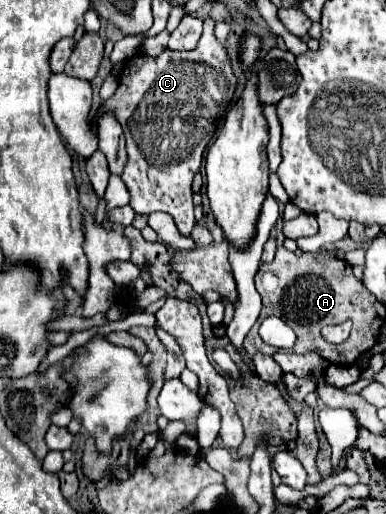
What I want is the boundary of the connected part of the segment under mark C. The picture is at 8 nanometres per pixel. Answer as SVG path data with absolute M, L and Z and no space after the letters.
M205 19L203 35L199 39L199 45L193 51L165 49L155 59L149 55L133 57L119 75L117 93L113 95L113 99L103 101L101 105L103 111L113 111L119 117L127 137L127 165L123 169L123 181L127 183L127 189L131 193L133 211L139 215L149 215L151 211L169 213L183 235L189 235L195 225L193 193L191 193L193 177L201 167L205 147L215 135L215 129L217 129L215 117L223 115L223 111L229 107L235 93L235 85L237 85L225 45L215 39L213 27L215 27L215 21Z

